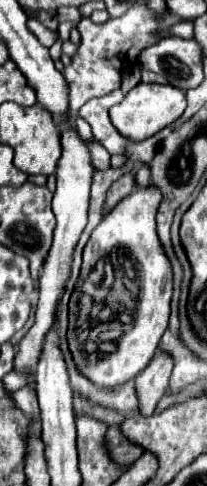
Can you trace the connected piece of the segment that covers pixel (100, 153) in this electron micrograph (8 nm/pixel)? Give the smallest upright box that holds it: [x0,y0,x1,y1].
[89,142,111,170]

